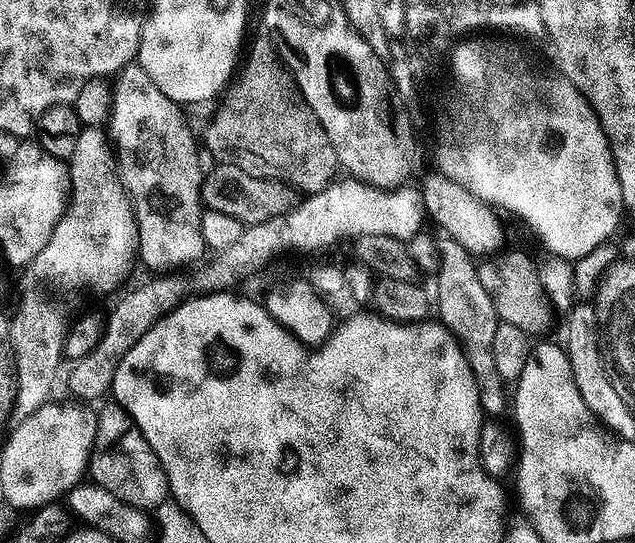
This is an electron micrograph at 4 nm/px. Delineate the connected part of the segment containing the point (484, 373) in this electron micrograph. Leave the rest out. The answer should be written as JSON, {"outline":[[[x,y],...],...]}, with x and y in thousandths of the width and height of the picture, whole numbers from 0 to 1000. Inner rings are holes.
{"outline":[[[696,436],[690,448],[690,460],[694,466],[694,492],[685,506],[687,584],[694,599],[710,610],[726,632],[726,645],[735,656],[751,702],[759,757],[770,766],[787,764],[783,761],[798,748],[798,711],[789,702],[786,685],[780,685],[780,656],[773,648],[780,628],[780,604],[786,591],[780,560],[773,560],[773,545],[767,545],[767,530],[761,530],[761,521],[754,516],[753,484],[746,470],[739,468],[735,457],[729,457],[729,449],[717,449],[717,442]]]}

